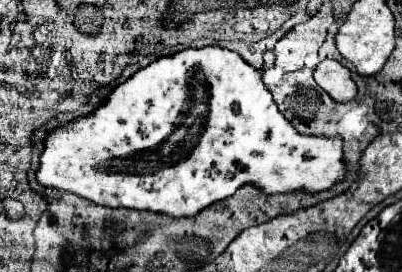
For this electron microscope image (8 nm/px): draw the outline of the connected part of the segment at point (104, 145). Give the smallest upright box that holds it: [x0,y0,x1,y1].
[35,47,345,217]

